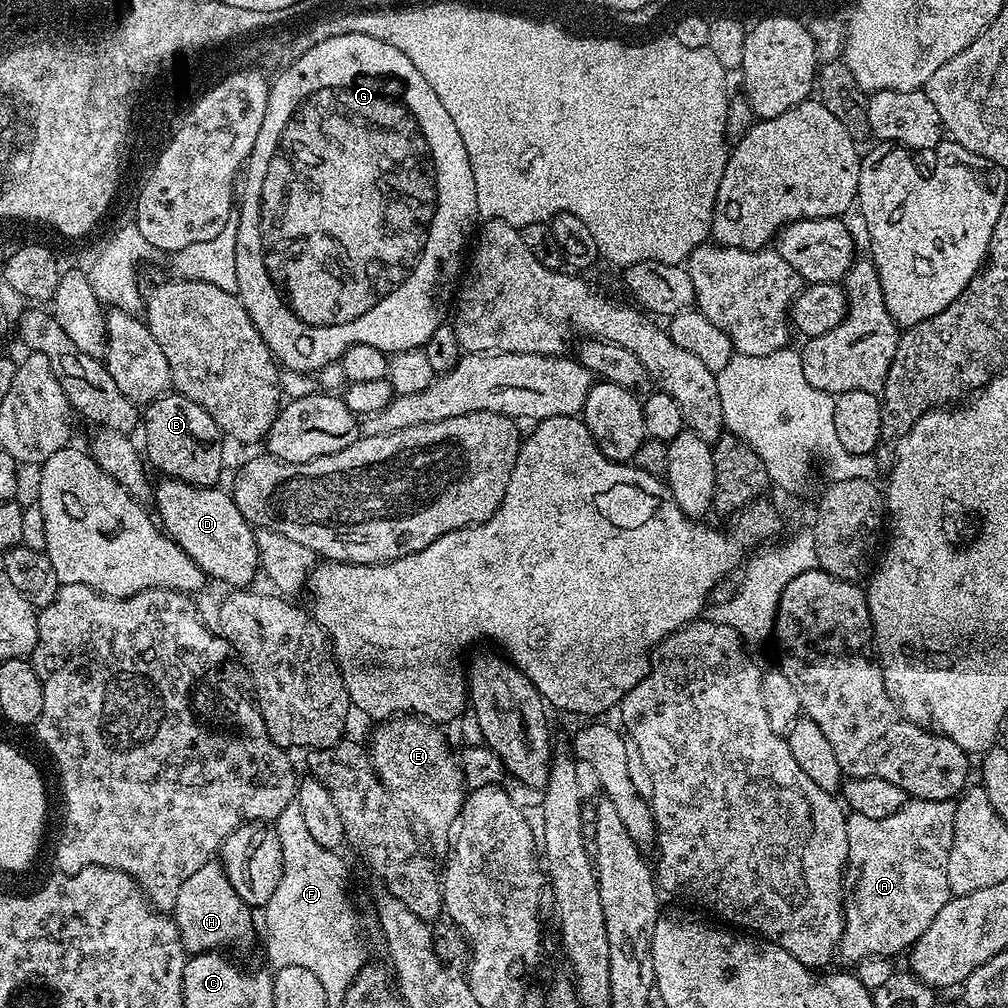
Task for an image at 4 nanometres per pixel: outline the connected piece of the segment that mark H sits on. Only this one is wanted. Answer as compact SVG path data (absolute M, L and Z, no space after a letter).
M209 862L202 870L194 870L194 874L182 882L182 890L178 890L174 919L185 953L228 950L224 948L231 944L246 943L252 936L252 916L253 909L244 904L234 886L230 886L230 878L226 878L224 865L219 862Z

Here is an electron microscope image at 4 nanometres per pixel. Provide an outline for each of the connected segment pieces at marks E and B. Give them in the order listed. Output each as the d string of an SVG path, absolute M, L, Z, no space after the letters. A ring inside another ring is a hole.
M401 714L393 719L385 720L375 725L376 733L370 743L372 765L388 791L392 793L404 811L421 829L428 831L428 836L434 843L440 844L449 839L450 833L457 826L460 811L463 809L466 797L466 785L457 757L452 754L448 740L443 736L439 727L433 726L423 718L411 714Z
M165 394L153 400L142 412L142 452L147 463L157 468L164 478L183 480L195 488L215 488L224 472L224 443L226 437L218 422L190 398L179 394Z

